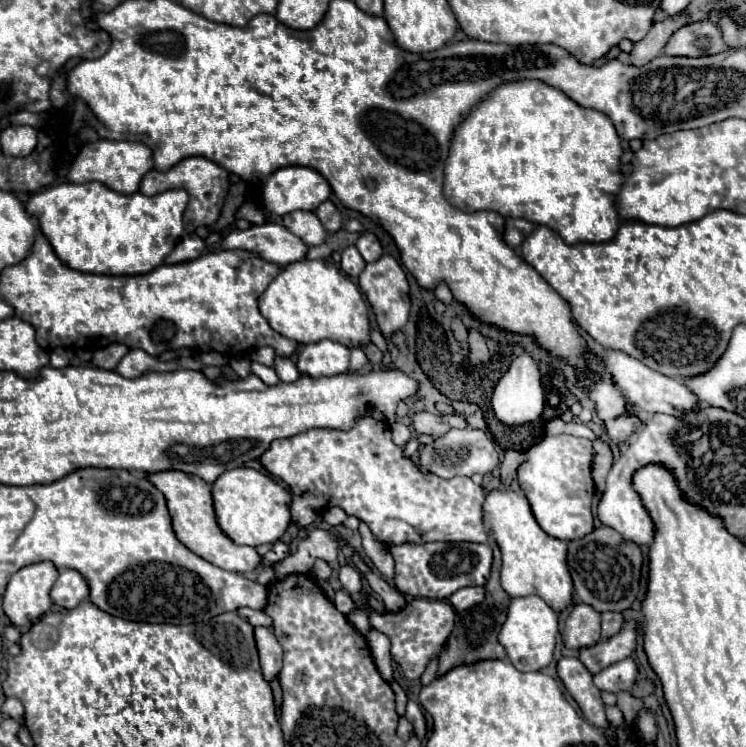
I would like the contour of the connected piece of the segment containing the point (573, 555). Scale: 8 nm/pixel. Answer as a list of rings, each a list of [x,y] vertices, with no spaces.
[[[595,527],[589,535],[569,541],[567,563],[573,585],[583,603],[593,605],[599,613],[625,611],[639,593],[643,555],[635,543],[627,543],[611,527]]]

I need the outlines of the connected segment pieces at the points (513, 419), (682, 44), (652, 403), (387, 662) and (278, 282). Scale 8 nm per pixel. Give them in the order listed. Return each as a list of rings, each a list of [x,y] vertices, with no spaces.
[[[527,353],[513,359],[509,371],[495,385],[491,403],[493,403],[495,417],[507,427],[525,425],[525,423],[537,421],[541,417],[543,407],[545,407],[545,391],[543,391],[541,381],[539,381],[539,367],[535,365],[535,361]]]
[[[709,19],[703,21],[705,25],[691,23],[681,27],[673,33],[669,43],[665,45],[665,55],[683,55],[683,57],[703,57],[703,55],[717,55],[717,51],[725,51],[727,45],[723,41],[721,29]]]
[[[609,351],[605,355],[605,371],[617,381],[619,389],[627,395],[627,399],[645,413],[667,413],[681,417],[685,411],[693,411],[699,407],[697,395],[693,395],[693,391],[689,391],[689,387],[685,387],[679,379],[661,375],[623,351]]]
[[[371,629],[367,633],[367,643],[369,643],[369,649],[371,649],[371,657],[381,673],[381,677],[387,681],[387,683],[393,683],[393,661],[391,661],[391,653],[389,653],[389,637],[377,629]]]
[[[305,259],[287,265],[259,297],[259,309],[279,335],[299,345],[329,339],[353,349],[371,343],[371,323],[363,295],[331,261]]]

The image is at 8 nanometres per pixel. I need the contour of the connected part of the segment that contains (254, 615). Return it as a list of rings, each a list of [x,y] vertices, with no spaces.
[[[239,607],[235,609],[237,615],[241,615],[241,619],[249,621],[253,627],[255,625],[263,625],[263,627],[271,627],[271,617],[267,617],[263,611],[259,609],[249,609],[249,607]]]

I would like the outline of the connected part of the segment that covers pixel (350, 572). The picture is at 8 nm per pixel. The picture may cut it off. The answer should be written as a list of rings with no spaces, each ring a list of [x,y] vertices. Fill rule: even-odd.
[[[341,565],[339,569],[339,581],[343,585],[345,591],[351,593],[351,597],[357,601],[357,603],[365,603],[365,595],[361,593],[361,575],[359,571],[353,567],[353,565]]]

